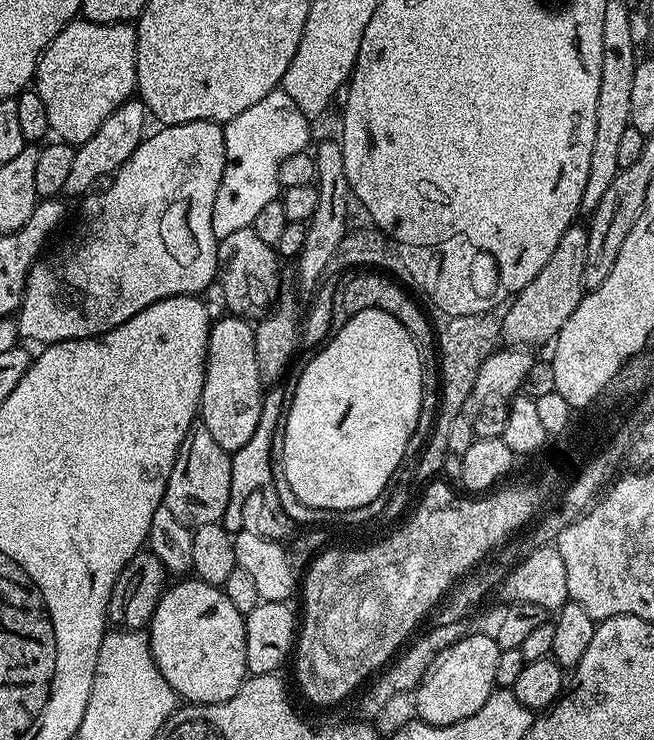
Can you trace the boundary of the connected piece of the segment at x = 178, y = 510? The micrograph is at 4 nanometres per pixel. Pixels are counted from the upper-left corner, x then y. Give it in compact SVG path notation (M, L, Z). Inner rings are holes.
M203 422L193 423L192 429L182 438L182 446L174 458L174 470L170 470L170 482L164 491L163 507L178 518L190 529L207 524L219 524L226 514L226 506L230 506L230 478L232 477L232 457L222 446L218 446L218 441L210 435L210 430L206 430Z

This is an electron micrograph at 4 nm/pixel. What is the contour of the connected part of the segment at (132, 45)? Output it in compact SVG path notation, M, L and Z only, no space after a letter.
M77 18L65 26L46 46L40 55L34 77L34 91L46 106L48 127L57 132L63 143L79 146L94 138L98 126L118 110L125 102L133 99L136 92L136 29L127 24L95 24Z

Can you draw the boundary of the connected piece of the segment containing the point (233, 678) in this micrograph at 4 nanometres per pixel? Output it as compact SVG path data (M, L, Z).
M180 578L176 585L165 587L160 595L152 619L148 621L146 635L152 651L154 662L170 682L181 701L189 704L225 704L244 685L249 675L246 662L246 626L245 613L239 612L226 598L223 587L207 584L204 580L195 578Z

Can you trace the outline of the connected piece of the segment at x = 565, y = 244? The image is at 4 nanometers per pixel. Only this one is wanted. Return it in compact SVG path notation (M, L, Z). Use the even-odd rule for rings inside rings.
M574 222L562 234L558 246L554 246L554 254L550 254L546 266L538 270L534 282L520 292L515 293L510 310L504 318L500 336L508 346L523 346L525 349L535 349L535 344L555 341L562 330L566 318L574 314L578 302L586 291L582 282L582 262L586 262L586 238L588 229L583 223Z

